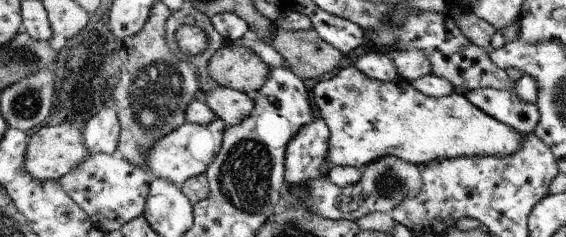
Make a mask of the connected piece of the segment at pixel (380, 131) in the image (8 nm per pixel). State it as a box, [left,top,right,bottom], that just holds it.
[312,65,526,170]

